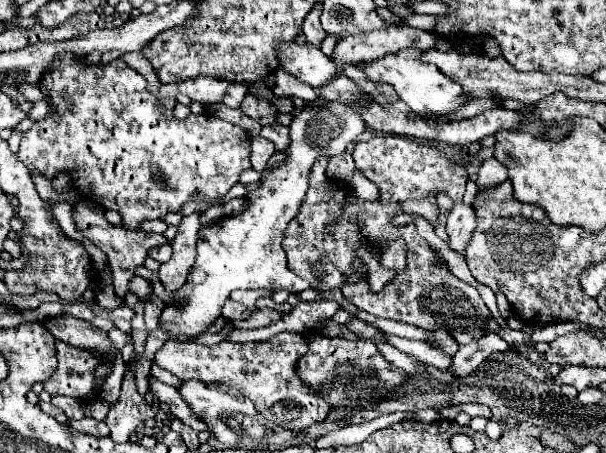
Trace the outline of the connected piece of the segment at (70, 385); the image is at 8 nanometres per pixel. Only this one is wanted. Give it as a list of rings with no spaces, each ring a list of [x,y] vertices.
[[[61,340],[55,346],[57,346],[59,366],[55,374],[43,382],[44,390],[51,396],[63,394],[87,402],[89,394],[95,388],[93,372],[99,364],[99,358],[81,348],[73,348]]]

